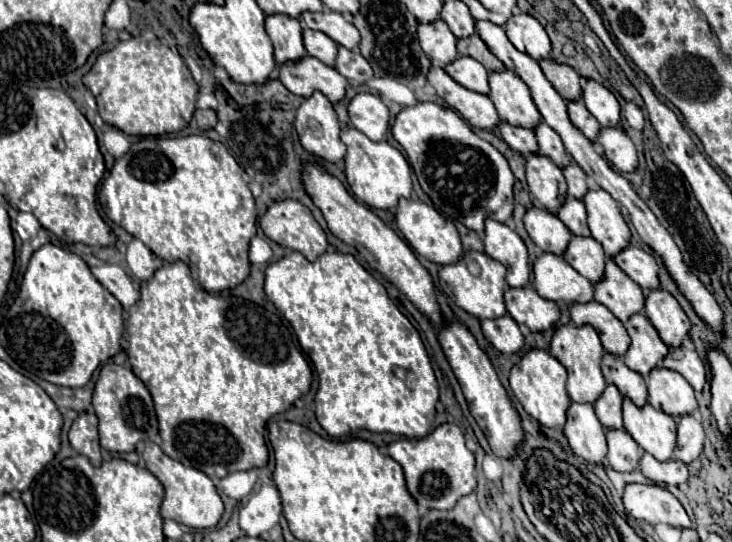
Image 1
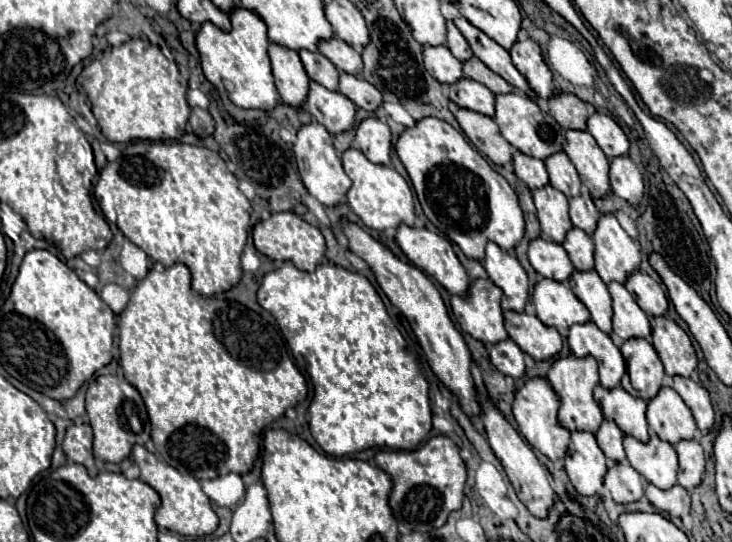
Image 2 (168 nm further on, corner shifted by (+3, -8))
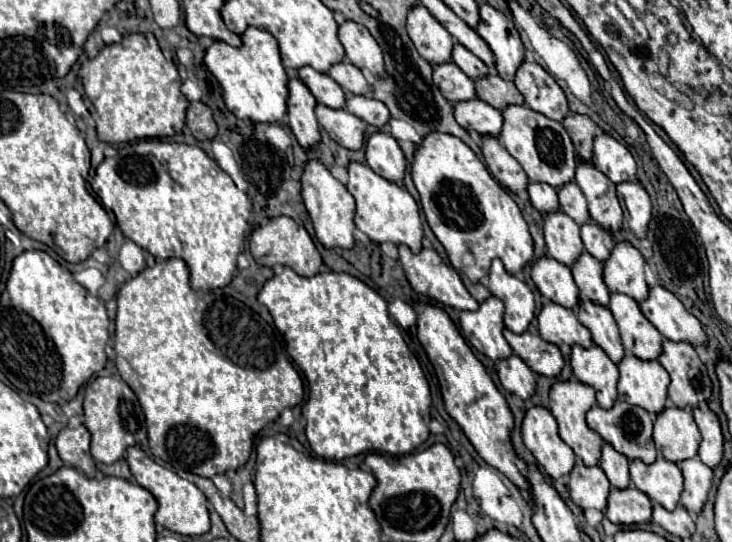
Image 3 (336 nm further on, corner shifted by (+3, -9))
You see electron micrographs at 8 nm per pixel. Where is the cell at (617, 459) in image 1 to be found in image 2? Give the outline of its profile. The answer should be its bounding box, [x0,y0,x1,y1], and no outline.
[605,464,645,504]

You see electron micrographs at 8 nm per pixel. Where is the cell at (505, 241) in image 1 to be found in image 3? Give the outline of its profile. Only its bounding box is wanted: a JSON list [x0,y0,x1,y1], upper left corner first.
[489,259,535,333]

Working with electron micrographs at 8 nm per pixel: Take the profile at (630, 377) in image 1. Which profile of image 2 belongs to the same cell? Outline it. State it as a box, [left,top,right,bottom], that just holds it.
[595,384,649,442]

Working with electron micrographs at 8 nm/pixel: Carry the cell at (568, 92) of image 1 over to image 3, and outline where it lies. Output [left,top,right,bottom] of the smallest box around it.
[563,115,601,161]

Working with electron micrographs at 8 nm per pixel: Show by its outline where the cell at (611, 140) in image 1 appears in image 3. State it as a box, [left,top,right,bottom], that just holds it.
[617,183,651,239]

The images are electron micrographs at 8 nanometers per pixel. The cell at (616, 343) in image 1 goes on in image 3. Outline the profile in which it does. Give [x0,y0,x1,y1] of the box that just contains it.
[571,345,619,409]

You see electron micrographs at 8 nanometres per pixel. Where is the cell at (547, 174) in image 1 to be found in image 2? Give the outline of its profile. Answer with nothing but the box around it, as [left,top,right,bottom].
[533,184,573,242]

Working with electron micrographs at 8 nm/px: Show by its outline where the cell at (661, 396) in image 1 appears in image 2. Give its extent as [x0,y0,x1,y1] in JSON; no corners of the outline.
[647,386,697,444]

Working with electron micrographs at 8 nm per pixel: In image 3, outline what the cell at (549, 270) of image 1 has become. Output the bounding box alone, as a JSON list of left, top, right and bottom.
[537,303,593,349]

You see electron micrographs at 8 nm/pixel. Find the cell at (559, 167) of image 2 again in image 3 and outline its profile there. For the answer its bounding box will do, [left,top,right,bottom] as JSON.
[559,183,591,227]

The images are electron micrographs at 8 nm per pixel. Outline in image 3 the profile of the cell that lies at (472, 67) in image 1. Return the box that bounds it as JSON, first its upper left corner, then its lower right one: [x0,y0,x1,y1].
[455,99,503,137]

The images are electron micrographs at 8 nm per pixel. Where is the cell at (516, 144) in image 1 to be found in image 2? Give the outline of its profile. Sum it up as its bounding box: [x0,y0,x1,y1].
[513,152,549,190]

